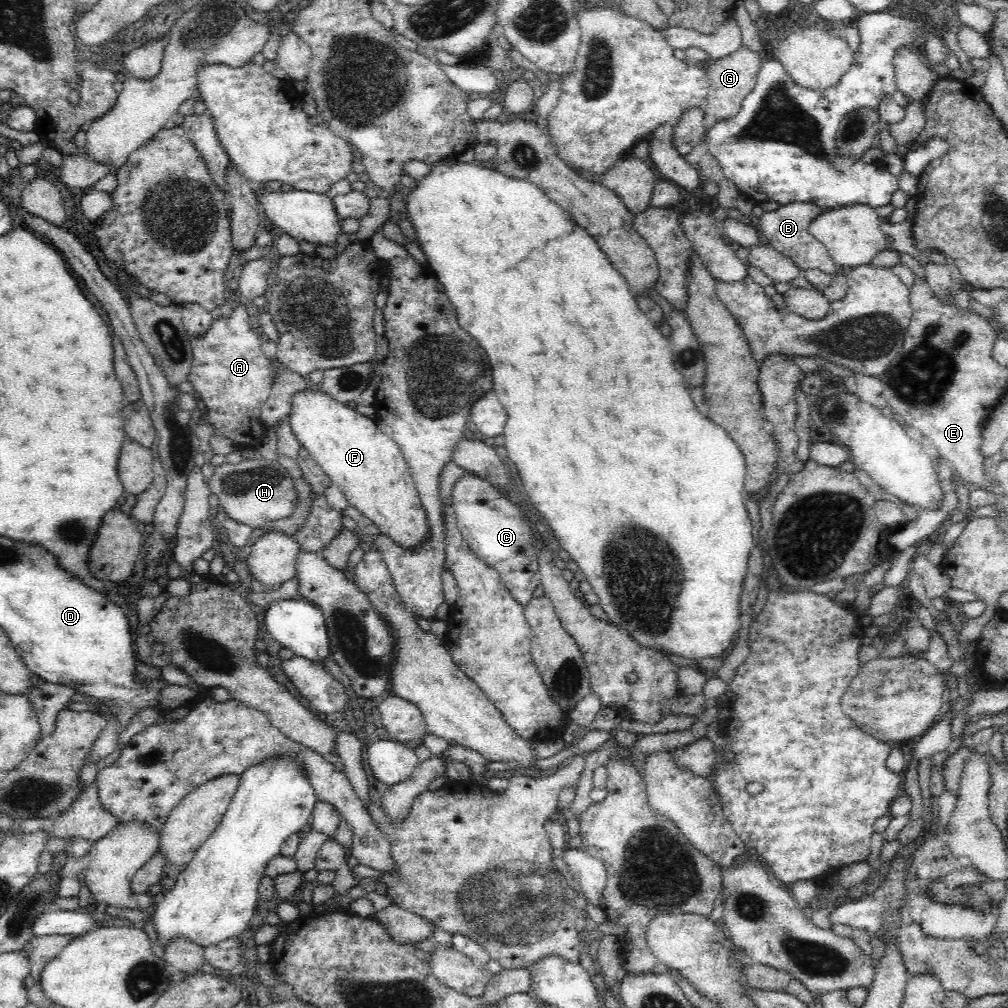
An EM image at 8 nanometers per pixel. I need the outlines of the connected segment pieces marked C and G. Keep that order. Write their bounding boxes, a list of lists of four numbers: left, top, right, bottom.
[[451,473,540,605],[702,45,761,121]]

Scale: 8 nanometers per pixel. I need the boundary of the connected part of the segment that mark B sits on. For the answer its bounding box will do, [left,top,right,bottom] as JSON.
[760,203,836,275]

